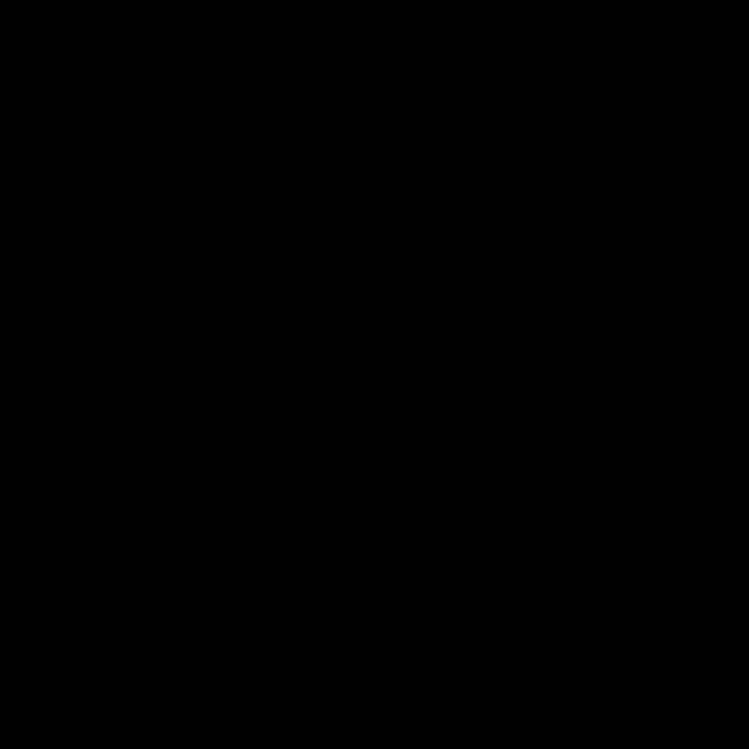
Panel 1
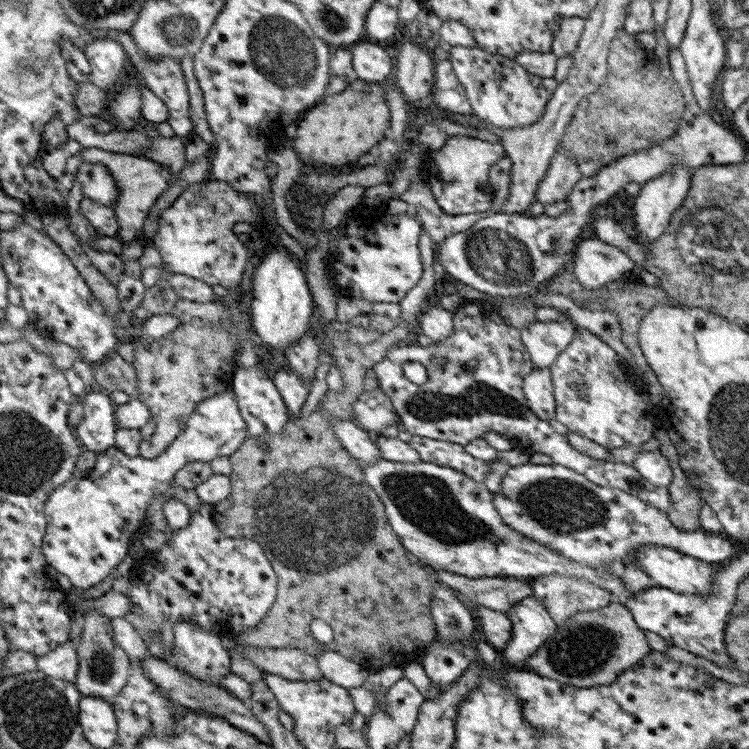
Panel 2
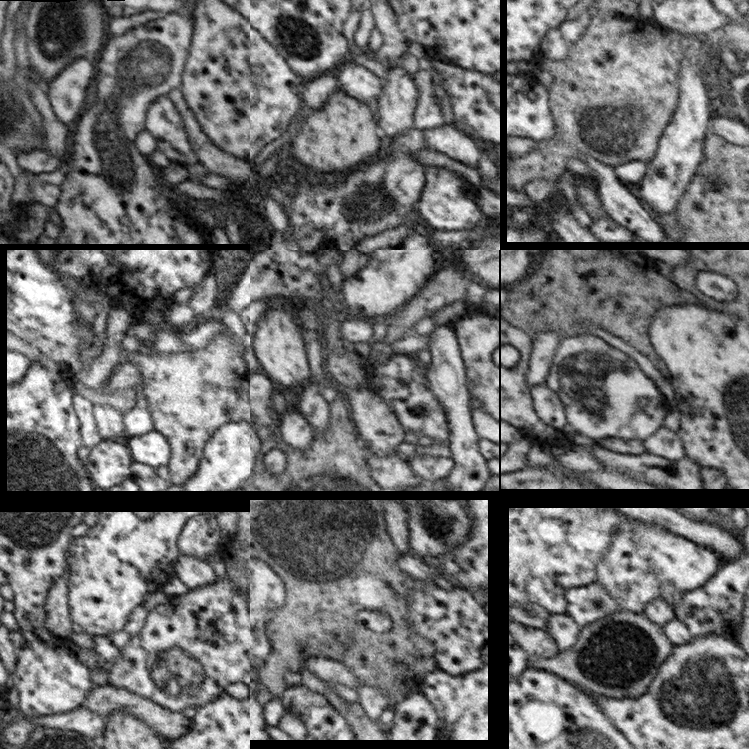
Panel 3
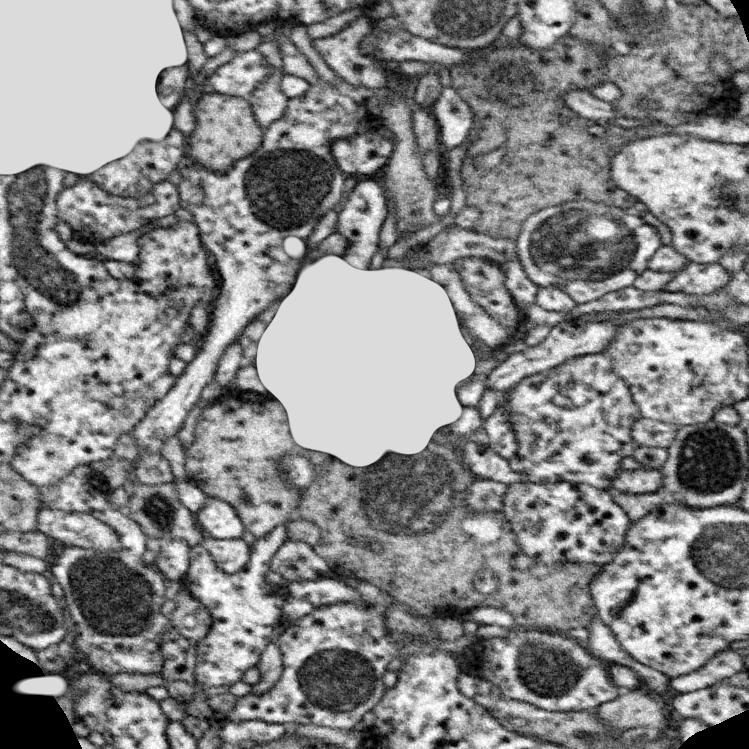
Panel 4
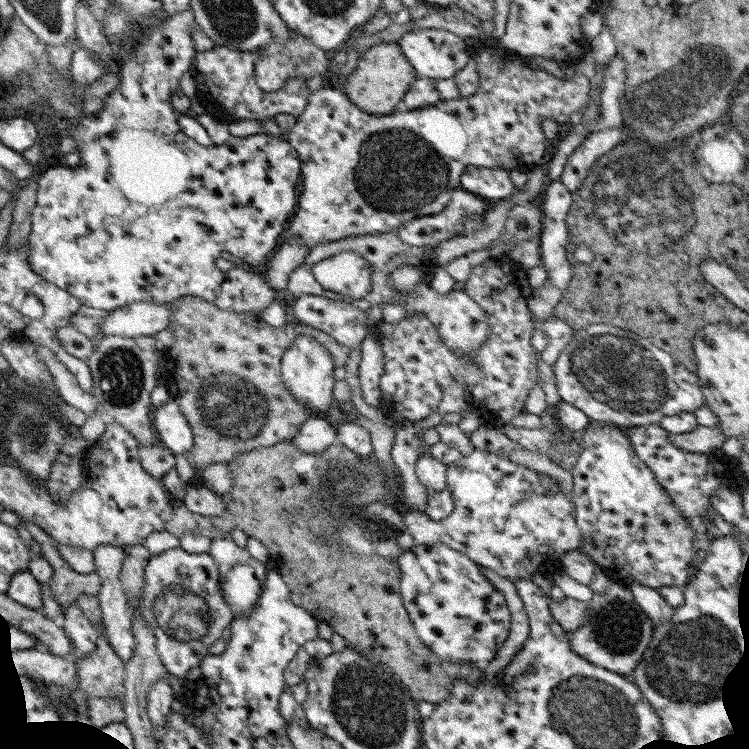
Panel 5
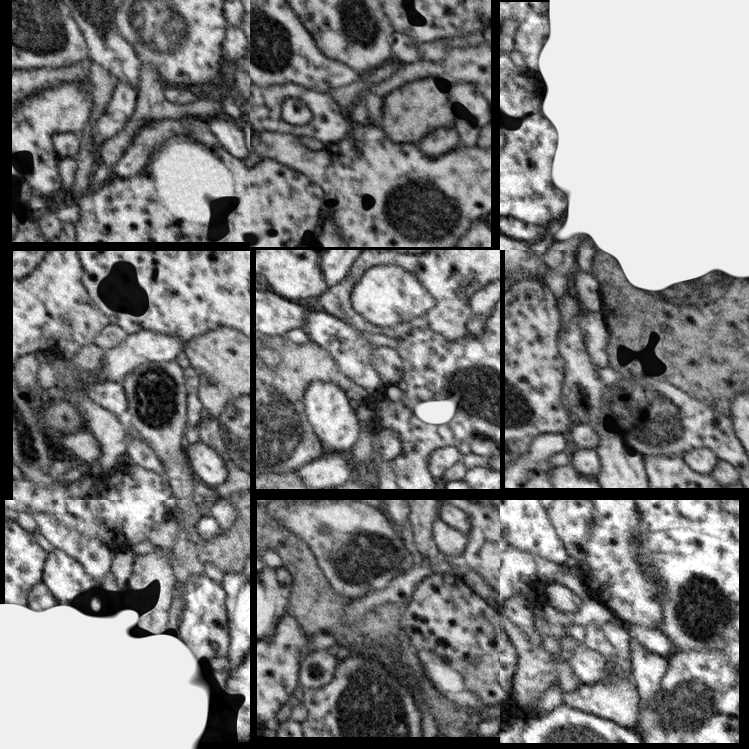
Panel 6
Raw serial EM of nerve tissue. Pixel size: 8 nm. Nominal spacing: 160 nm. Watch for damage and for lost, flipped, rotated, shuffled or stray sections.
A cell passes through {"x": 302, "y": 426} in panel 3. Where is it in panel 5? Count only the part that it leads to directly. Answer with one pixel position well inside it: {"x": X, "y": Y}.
{"x": 317, "y": 434}

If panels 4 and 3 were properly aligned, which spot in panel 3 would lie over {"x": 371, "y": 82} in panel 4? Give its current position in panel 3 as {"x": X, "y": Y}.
{"x": 493, "y": 152}

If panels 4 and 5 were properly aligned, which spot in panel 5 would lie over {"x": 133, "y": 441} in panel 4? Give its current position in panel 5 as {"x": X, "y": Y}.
{"x": 134, "y": 305}

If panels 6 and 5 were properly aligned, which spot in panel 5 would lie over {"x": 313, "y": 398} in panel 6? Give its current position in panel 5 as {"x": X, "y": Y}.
{"x": 288, "y": 376}

